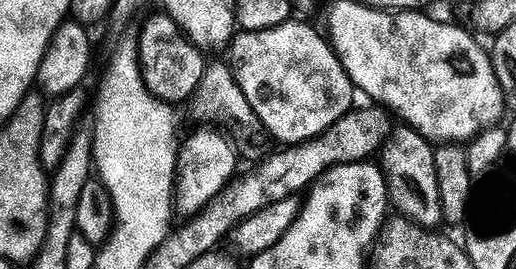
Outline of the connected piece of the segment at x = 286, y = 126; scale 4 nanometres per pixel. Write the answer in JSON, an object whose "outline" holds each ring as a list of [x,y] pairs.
{"outline":[[[288,21],[282,27],[274,27],[269,31],[243,31],[241,41],[245,45],[249,44],[249,47],[239,47],[231,55],[230,62],[240,89],[260,119],[262,130],[271,134],[279,145],[298,145],[316,139],[356,106],[355,84],[347,76],[347,70],[341,65],[334,47],[320,35],[311,27],[298,27],[295,21]]]}

